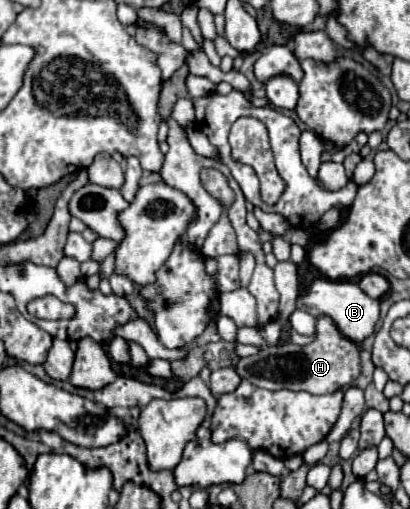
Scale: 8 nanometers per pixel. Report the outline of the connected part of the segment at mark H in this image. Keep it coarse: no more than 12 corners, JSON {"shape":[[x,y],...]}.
{"shape":[[328,316],[306,346],[240,358],[236,374],[268,390],[328,394],[362,370]]}

